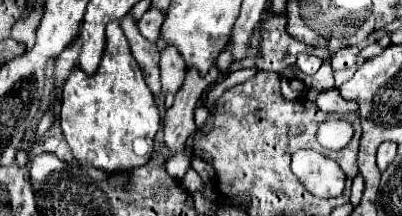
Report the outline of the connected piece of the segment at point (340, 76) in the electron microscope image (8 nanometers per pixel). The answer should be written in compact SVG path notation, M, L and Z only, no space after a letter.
M359 59L357 63L355 64L355 66L346 68L341 71L334 72L333 75L335 79L336 88L338 89L340 87L340 84L342 84L342 82L346 82L346 80L350 80L357 70L357 67L358 67L357 65L361 65L361 64L362 64L362 61Z

